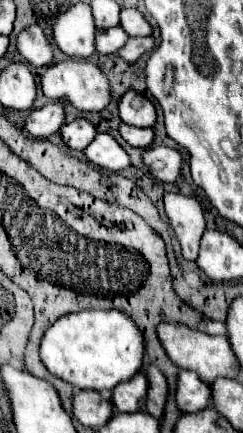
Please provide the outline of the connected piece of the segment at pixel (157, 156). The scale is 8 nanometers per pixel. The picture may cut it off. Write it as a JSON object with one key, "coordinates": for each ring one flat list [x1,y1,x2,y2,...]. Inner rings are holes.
{"coordinates":[[155,146,143,152,143,164,149,168,151,176,159,182,175,182,183,164,183,154,173,148]]}

